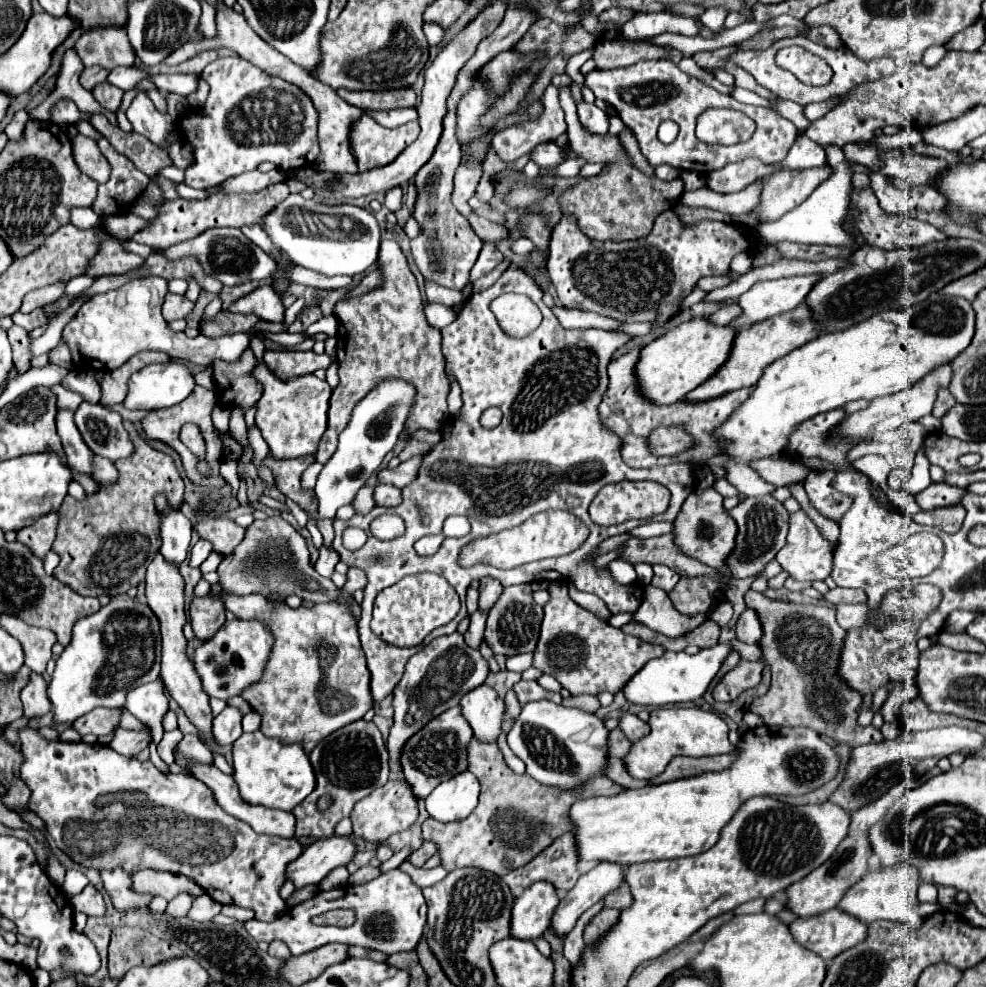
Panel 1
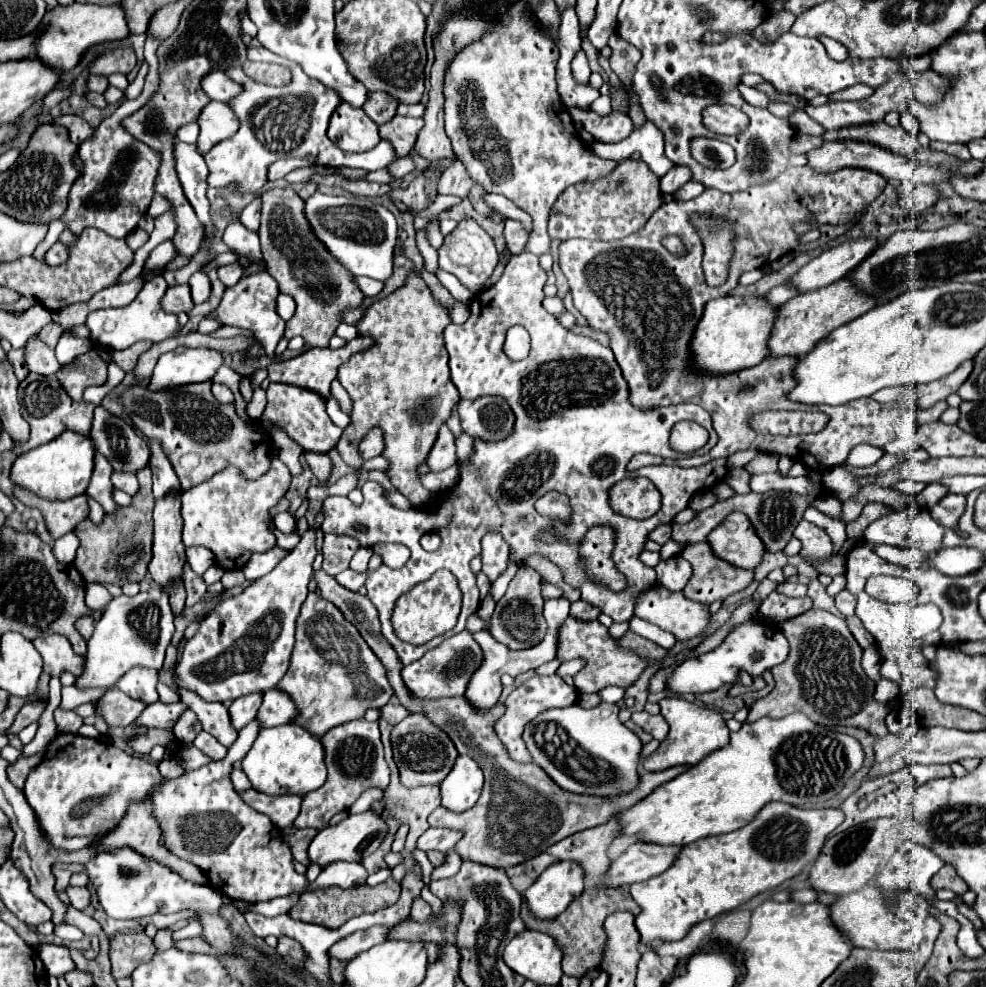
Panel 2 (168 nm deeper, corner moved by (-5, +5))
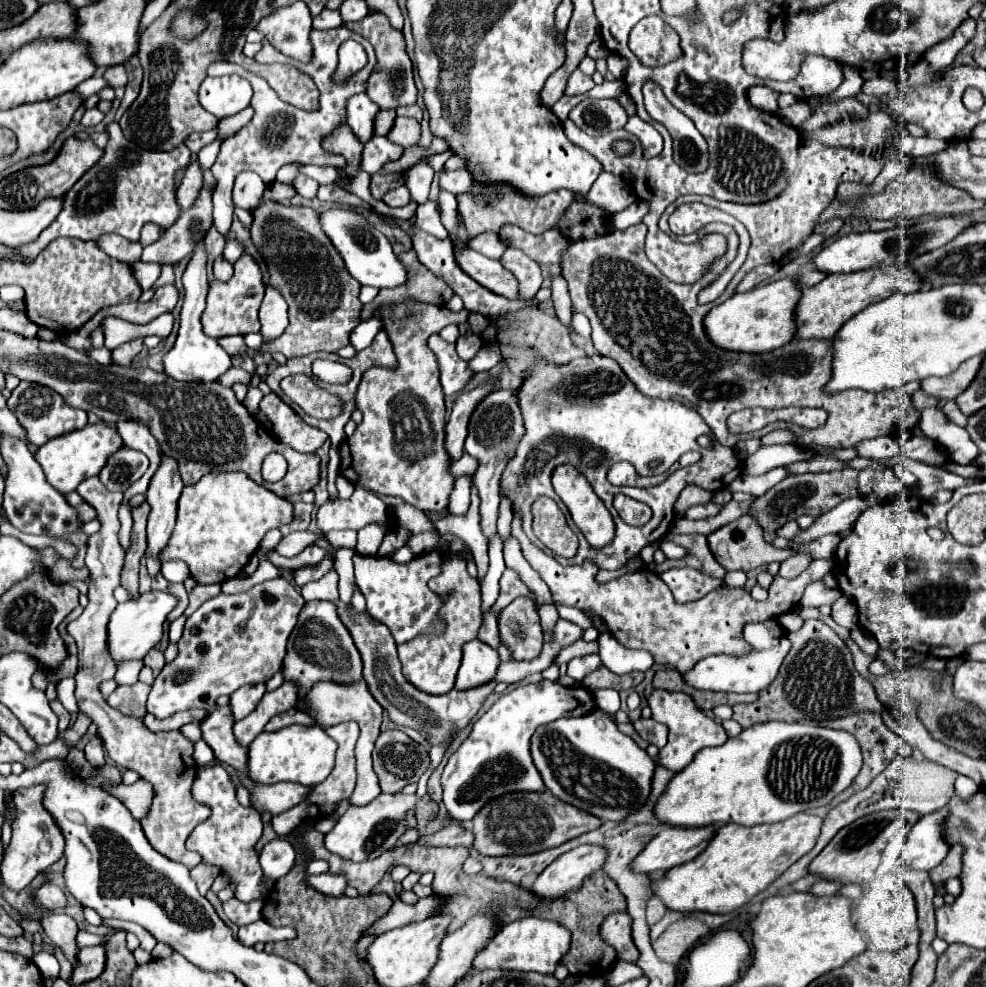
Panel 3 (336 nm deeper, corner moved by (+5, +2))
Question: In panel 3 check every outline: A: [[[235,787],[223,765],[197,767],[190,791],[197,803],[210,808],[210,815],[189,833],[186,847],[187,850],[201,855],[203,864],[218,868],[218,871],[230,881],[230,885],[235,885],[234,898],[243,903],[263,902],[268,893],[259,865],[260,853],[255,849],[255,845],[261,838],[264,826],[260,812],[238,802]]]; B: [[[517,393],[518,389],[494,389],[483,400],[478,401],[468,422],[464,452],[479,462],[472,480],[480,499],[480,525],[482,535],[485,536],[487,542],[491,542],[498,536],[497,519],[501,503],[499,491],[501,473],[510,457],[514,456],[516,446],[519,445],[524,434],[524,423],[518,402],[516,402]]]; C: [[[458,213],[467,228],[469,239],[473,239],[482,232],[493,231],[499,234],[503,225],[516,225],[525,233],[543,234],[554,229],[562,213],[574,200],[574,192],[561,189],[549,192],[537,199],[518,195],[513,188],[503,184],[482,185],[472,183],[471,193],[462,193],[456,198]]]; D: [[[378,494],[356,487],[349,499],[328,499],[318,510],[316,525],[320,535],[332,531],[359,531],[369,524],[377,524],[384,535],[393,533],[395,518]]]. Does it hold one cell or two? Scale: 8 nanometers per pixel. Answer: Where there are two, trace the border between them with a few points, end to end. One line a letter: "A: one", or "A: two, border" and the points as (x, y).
A: one
B: one
C: one
D: one

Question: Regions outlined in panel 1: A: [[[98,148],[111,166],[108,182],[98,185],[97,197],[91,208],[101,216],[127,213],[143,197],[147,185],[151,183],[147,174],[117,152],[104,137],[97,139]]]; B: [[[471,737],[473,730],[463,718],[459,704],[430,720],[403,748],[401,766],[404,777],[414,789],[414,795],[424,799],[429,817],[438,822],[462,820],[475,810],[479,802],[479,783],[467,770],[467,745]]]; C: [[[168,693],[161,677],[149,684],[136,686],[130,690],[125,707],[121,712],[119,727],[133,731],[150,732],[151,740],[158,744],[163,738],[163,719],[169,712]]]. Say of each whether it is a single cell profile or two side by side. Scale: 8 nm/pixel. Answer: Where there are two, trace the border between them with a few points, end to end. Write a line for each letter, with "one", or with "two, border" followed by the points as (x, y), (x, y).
A: one
B: two, border (466, 770), (442, 781), (425, 799)
C: two, border (124, 707), (137, 718), (148, 730)

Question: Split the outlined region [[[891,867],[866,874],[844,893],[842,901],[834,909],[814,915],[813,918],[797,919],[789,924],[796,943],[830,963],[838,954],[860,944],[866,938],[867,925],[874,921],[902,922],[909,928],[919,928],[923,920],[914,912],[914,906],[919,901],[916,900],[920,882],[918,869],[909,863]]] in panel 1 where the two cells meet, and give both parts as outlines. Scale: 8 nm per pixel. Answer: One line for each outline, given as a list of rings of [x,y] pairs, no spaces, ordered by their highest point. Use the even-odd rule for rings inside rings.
[[[909,863],[891,866],[892,868],[882,868],[880,872],[866,874],[864,878],[853,884],[844,893],[842,901],[837,904],[840,910],[851,914],[865,925],[870,925],[874,921],[885,920],[902,922],[909,928],[919,928],[922,918],[914,912],[914,906],[918,904],[916,893],[919,885],[918,869]]]
[[[838,907],[823,912],[823,914],[814,915],[813,918],[797,919],[789,924],[789,930],[797,944],[806,947],[826,963],[830,963],[830,960],[838,954],[860,944],[867,935],[865,923],[860,922],[851,914],[846,914]]]

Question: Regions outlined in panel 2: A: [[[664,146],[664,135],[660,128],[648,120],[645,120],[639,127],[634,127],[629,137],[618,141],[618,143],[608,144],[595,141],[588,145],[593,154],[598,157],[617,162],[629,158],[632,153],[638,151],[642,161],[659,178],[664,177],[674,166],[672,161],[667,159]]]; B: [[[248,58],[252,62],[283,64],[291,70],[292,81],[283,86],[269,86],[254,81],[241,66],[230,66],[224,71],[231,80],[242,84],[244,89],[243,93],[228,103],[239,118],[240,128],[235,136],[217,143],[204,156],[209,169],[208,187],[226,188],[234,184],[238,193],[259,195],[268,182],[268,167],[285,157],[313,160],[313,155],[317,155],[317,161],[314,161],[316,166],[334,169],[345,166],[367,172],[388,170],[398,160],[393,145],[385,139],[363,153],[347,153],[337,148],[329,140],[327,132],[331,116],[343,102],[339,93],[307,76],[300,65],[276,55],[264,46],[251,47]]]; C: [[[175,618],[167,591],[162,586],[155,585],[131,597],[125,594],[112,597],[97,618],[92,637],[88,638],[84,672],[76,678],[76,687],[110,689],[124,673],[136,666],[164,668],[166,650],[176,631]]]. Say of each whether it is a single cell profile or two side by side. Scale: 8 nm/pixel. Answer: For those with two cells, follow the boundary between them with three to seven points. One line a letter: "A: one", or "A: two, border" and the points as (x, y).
A: one
B: one
C: one

